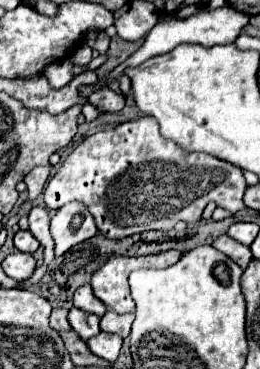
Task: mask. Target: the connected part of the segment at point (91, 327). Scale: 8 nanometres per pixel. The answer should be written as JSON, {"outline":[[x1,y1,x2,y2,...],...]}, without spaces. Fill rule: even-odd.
{"outline":[[72,307,72,309,70,309,68,321,70,321,72,329,74,329,84,341,88,341,90,337,94,337,94,335,100,333,100,317,92,315,92,313,86,313,86,311,78,309,78,307]]}

